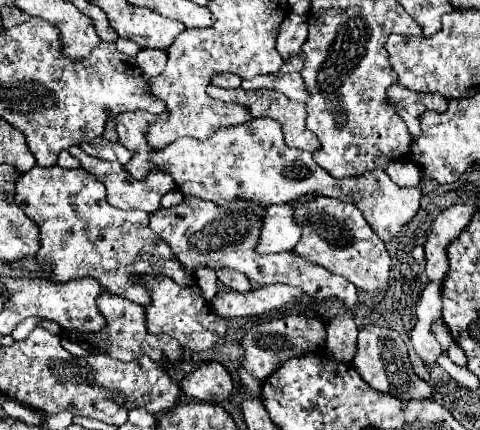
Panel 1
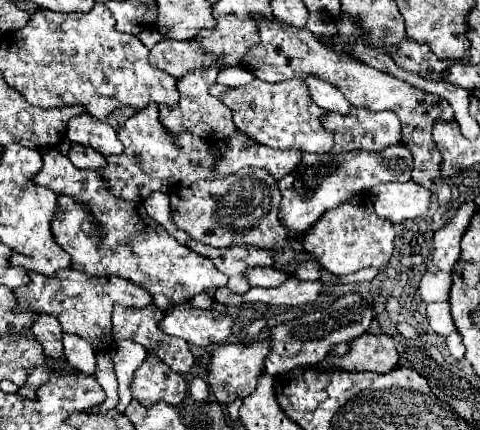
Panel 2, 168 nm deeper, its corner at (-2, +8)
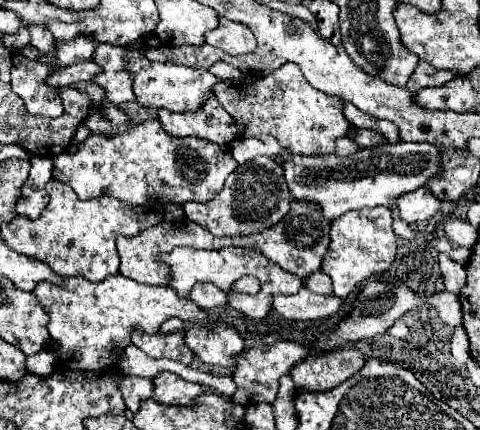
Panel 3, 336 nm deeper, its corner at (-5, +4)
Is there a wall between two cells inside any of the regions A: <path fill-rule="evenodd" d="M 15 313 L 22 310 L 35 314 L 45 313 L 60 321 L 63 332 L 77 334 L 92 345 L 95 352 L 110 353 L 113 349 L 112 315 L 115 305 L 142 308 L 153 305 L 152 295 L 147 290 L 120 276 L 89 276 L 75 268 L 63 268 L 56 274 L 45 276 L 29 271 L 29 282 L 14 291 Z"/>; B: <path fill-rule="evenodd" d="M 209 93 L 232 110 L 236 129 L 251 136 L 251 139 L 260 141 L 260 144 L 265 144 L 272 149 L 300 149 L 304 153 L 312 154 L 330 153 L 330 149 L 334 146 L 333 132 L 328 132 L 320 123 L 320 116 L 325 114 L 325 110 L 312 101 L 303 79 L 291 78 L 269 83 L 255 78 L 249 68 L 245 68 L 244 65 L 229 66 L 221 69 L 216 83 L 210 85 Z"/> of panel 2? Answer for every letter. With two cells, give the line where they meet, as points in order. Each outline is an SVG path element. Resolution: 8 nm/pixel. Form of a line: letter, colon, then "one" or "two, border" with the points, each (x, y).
A: one
B: two, border (254, 79), (239, 86), (216, 83)

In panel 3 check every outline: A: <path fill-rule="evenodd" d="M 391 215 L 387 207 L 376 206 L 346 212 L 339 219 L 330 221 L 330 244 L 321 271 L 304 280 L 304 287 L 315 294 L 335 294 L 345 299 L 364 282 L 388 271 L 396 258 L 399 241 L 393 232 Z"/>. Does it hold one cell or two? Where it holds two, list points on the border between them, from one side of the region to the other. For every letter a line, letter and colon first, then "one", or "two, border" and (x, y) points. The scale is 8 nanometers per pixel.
A: two, border (321, 271), (330, 279), (333, 293)

